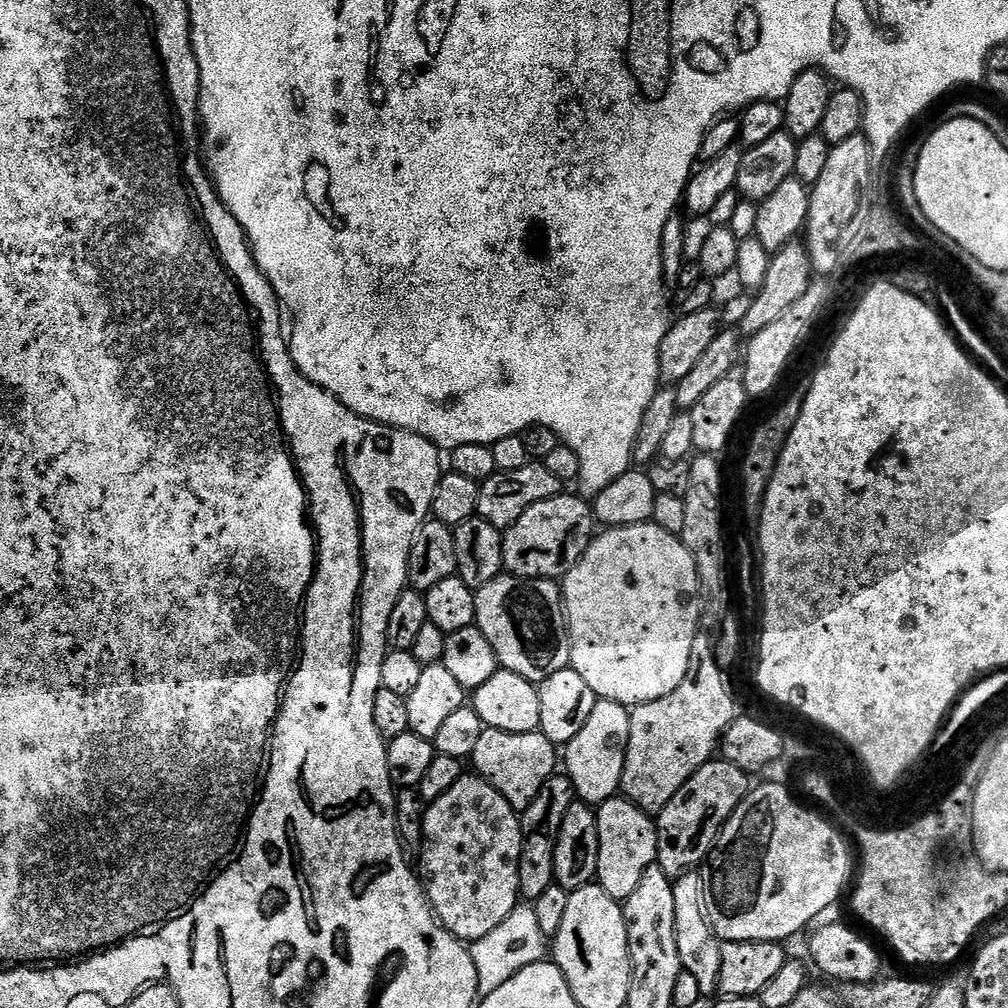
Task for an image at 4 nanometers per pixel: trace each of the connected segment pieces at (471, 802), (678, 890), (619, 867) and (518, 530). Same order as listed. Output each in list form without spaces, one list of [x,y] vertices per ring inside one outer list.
[[[465,774],[454,786],[450,786],[450,790],[446,790],[446,794],[442,794],[442,798],[431,801],[424,809],[423,848],[424,853],[420,856],[420,864],[418,863],[418,875],[424,885],[424,893],[428,895],[428,901],[432,903],[433,912],[440,919],[440,923],[444,925],[444,928],[450,930],[450,934],[454,934],[465,942],[475,942],[486,938],[486,934],[490,934],[490,930],[494,930],[494,926],[502,926],[502,922],[506,922],[510,910],[514,910],[521,899],[520,859],[524,849],[524,830],[521,817],[510,806],[510,802],[506,802],[506,798],[502,798],[502,794],[498,794],[498,790],[494,790],[494,786],[487,784],[481,776]]]
[[[693,870],[677,877],[674,882],[674,934],[678,938],[678,958],[681,969],[694,975],[704,998],[715,997],[720,987],[722,970],[721,939],[712,928],[704,910],[704,880]]]
[[[613,798],[596,808],[598,818],[598,870],[596,880],[610,894],[610,898],[621,902],[628,900],[638,887],[642,874],[656,863],[658,834],[655,819],[643,812],[637,804],[623,798]]]
[[[561,494],[538,502],[504,532],[504,567],[525,580],[563,578],[584,556],[594,539],[594,508],[579,495]]]

